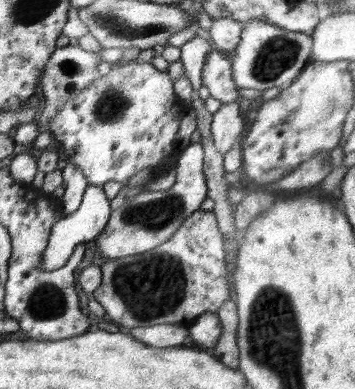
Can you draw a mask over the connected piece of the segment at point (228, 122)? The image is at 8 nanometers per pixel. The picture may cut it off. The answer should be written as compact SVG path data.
M221 104L217 113L213 115L210 125L211 138L214 140L214 147L219 155L224 156L243 137L244 114L239 113L239 104Z

